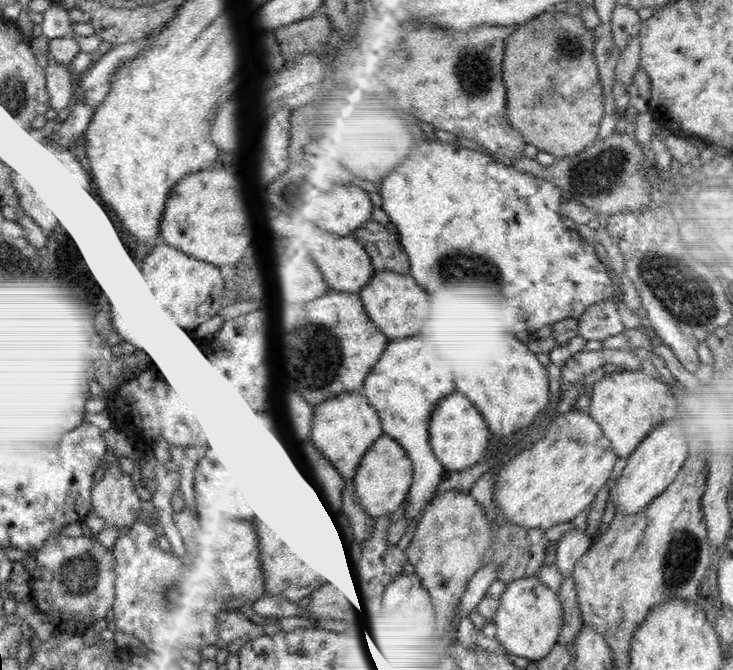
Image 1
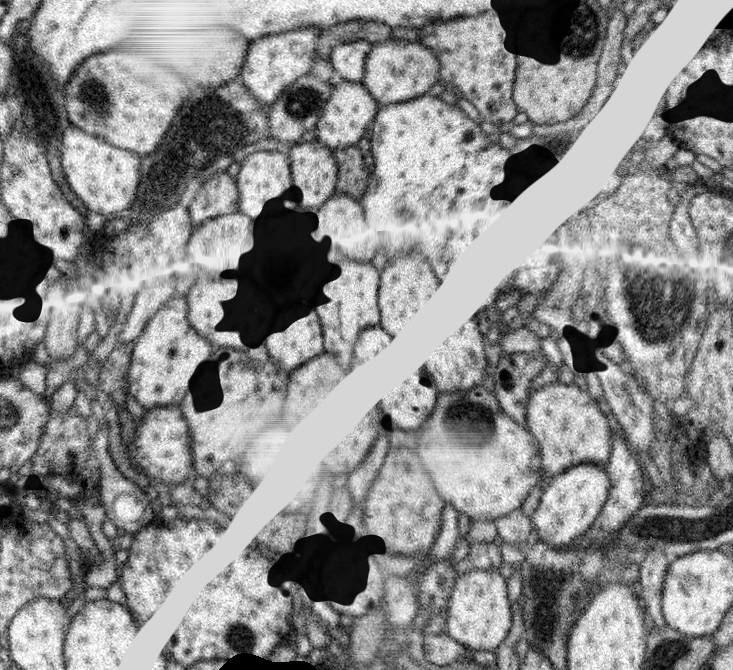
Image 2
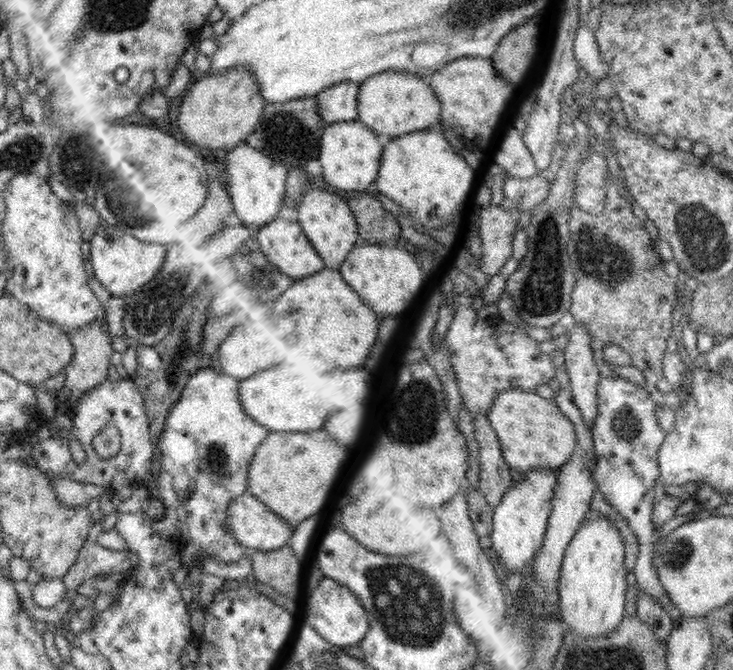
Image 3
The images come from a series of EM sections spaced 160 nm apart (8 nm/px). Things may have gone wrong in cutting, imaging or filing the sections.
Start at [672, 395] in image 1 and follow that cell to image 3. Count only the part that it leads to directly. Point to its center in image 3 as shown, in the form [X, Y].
[535, 433]

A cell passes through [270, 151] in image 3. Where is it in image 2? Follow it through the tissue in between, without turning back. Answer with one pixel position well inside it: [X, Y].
[371, 32]

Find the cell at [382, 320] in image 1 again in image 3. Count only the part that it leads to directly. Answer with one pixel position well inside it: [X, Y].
[386, 281]

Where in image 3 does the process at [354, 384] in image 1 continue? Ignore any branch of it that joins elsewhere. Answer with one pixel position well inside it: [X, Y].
[323, 322]

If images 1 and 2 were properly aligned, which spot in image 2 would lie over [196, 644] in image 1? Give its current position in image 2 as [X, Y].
[89, 522]

